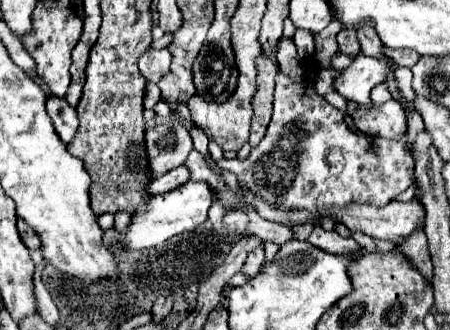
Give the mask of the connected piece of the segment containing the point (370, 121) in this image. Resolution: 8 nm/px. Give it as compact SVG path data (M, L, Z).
M389 100L381 106L373 102L367 106L357 106L351 114L355 126L367 136L383 138L399 138L407 132L407 118L401 110L399 102Z

